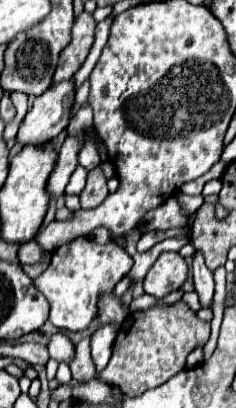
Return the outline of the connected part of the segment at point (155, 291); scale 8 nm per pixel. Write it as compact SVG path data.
M165 251L159 255L159 259L145 275L145 281L143 281L145 293L153 297L165 297L167 293L179 289L185 283L187 275L189 275L189 267L185 259L179 253Z

